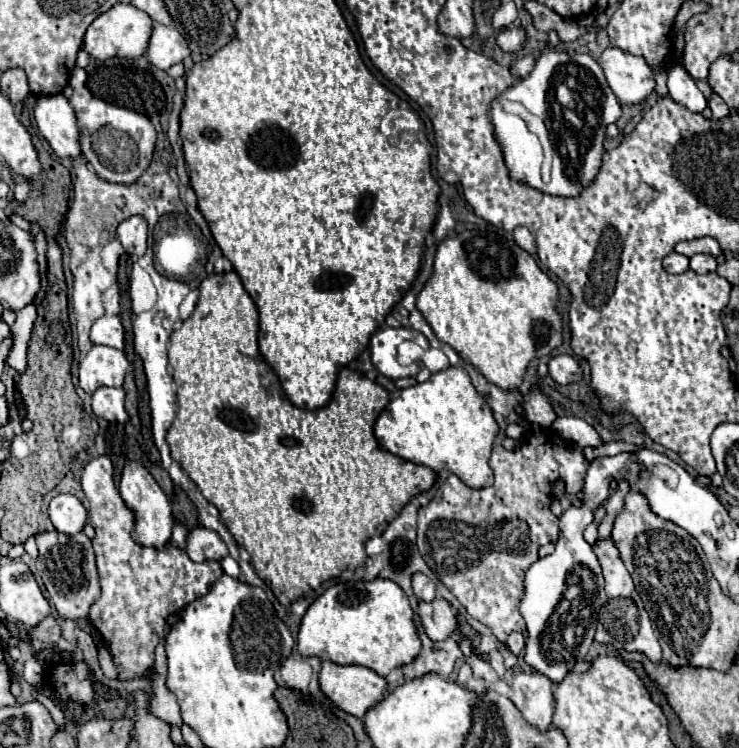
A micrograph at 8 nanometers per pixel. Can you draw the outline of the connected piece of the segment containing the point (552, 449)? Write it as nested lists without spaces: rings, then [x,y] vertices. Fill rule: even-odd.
[[[554,429],[538,433],[550,433],[550,437],[556,437],[558,441],[552,441],[544,435],[542,443],[524,441],[516,451],[506,451],[500,443],[496,443],[490,457],[490,467],[494,471],[492,487],[474,491],[466,487],[456,475],[448,475],[428,507],[418,511],[418,549],[426,565],[466,607],[468,615],[486,625],[500,643],[506,643],[512,631],[526,631],[526,623],[518,613],[524,573],[534,561],[538,561],[538,549],[542,545],[558,541],[558,519],[550,511],[550,493],[554,481],[562,479],[568,487],[568,493],[580,493],[584,489],[584,477],[590,465],[590,461],[582,455],[582,449],[570,445]]]

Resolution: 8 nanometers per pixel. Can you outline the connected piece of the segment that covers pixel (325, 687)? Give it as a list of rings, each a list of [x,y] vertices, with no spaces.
[[[324,661],[320,671],[322,691],[350,715],[364,717],[386,693],[388,683],[376,671],[362,665],[338,665]]]

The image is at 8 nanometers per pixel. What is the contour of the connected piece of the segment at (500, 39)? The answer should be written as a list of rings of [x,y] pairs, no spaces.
[[[518,25],[518,27],[506,27],[506,29],[502,29],[500,33],[498,33],[498,37],[496,37],[496,45],[504,51],[504,53],[516,53],[516,51],[520,51],[522,47],[524,47],[524,43],[526,43],[526,29],[522,27],[522,25]]]

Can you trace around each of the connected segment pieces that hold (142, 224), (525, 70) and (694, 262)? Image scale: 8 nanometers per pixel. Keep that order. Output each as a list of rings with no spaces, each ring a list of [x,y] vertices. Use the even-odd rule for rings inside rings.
[[[132,215],[124,219],[118,225],[116,239],[122,243],[122,247],[134,255],[140,257],[146,251],[146,241],[148,241],[148,223],[142,215]]]
[[[528,55],[528,57],[518,59],[518,61],[514,63],[512,73],[514,73],[514,75],[522,75],[522,77],[526,77],[526,75],[534,69],[534,65],[536,65],[536,55]]]
[[[694,255],[694,257],[690,259],[690,269],[696,271],[698,275],[716,271],[716,259],[710,257],[710,255]]]

